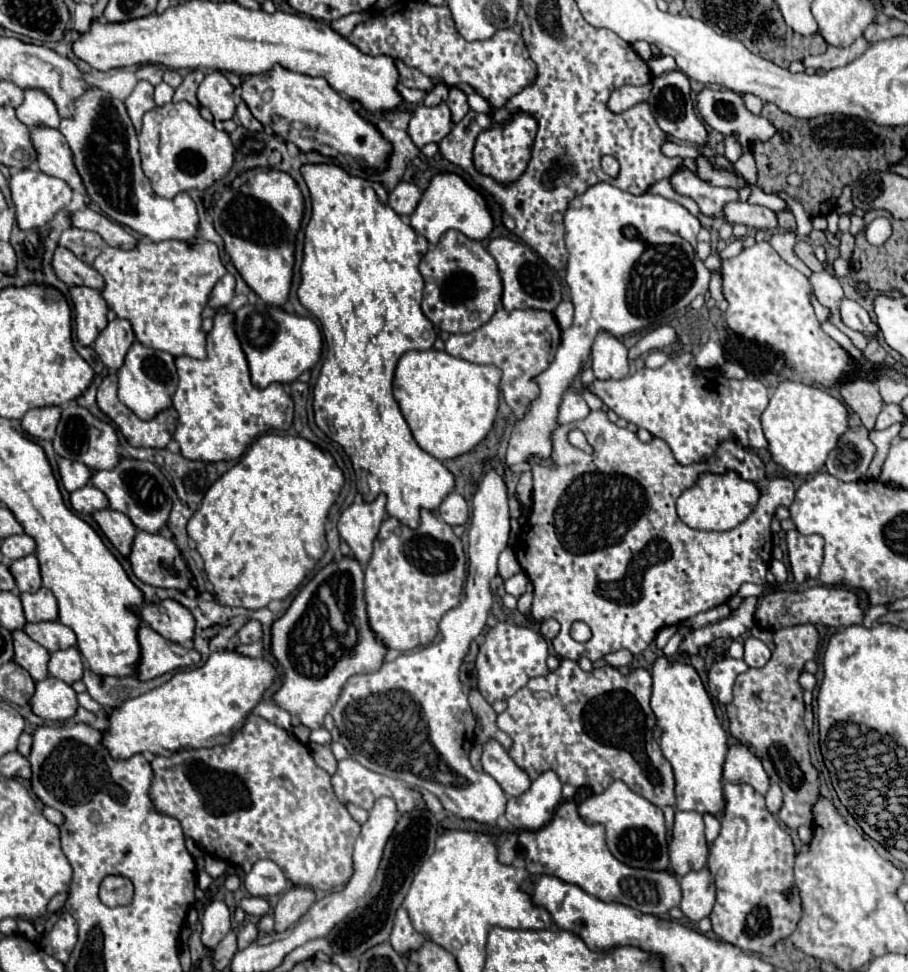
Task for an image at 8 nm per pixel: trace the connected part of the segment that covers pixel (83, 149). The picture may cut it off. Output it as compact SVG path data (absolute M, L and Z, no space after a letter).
M93 87L73 103L73 115L61 121L59 131L65 135L73 151L75 167L91 201L109 219L127 225L151 241L177 239L185 241L187 245L197 241L199 215L195 201L187 193L179 193L175 199L155 195L141 169L137 133L121 101L113 99L107 91Z

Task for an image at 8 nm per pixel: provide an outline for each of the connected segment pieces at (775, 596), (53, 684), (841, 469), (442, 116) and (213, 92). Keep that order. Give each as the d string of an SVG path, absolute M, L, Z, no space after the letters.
M809 587L805 591L771 591L765 593L755 611L755 623L767 631L779 631L783 627L811 623L811 625L829 625L829 627L847 627L851 623L863 623L865 611L859 605L857 593L843 587Z
M47 677L45 681L37 683L37 691L31 697L29 705L35 715L47 721L69 719L79 707L77 693L73 691L73 687L55 677Z
M859 425L847 429L841 435L837 447L829 453L825 467L833 477L841 481L861 481L867 475L873 455L875 445L869 439L869 431Z
M441 103L437 107L425 107L419 105L409 121L409 137L413 143L423 149L427 143L439 143L453 127L451 113L447 103Z
M207 71L203 83L199 85L197 97L203 107L207 107L217 121L233 119L235 115L235 87L219 71Z

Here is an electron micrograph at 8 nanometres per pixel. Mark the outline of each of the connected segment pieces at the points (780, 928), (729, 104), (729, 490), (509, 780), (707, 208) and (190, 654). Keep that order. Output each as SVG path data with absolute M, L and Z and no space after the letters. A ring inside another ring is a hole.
M725 783L725 811L721 817L721 833L709 849L707 867L711 869L717 885L717 901L709 915L713 923L713 931L719 939L737 945L743 951L755 951L761 955L771 955L773 945L791 935L801 917L801 901L799 891L793 879L793 861L797 857L797 849L787 831L781 829L775 815L771 815L765 807L765 797L747 783ZM791 889L791 895L785 897L783 891Z
M703 87L697 93L697 101L695 103L697 103L697 109L699 109L703 121L707 125L711 125L713 129L717 129L719 133L723 133L723 135L737 135L739 143L743 145L743 151L749 151L751 145L755 143L755 139L757 141L767 141L767 139L771 139L775 135L775 127L765 117L753 115L751 111L747 111L745 105L743 105L743 97L733 93L733 91L729 91L729 89L721 89L721 91L713 93L713 89ZM713 95L715 95L715 99L713 99Z
M729 471L727 475L701 475L697 479L695 487L687 489L677 499L677 513L693 529L727 531L747 519L747 515L753 511L757 499L759 499L757 487L749 481L743 481L733 471Z
M497 741L485 743L485 751L481 755L481 765L491 777L497 779L497 783L503 787L503 791L509 797L517 797L529 789L529 783L531 783L529 775L525 775L525 771L521 771L513 763L509 753Z
M689 169L675 171L671 175L673 189L681 195L687 195L697 201L699 209L707 217L723 217L723 207L729 201L737 201L739 193L733 187L715 187L697 175L693 175Z
M141 623L139 627L139 643L141 643L143 655L141 655L137 677L143 681L155 679L163 673L169 673L181 667L197 665L201 659L195 649L187 649L179 643L173 643L161 637L147 623Z

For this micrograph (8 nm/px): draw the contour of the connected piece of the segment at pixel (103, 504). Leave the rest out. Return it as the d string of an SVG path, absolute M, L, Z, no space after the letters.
M85 485L77 491L71 493L71 505L77 513L83 513L83 515L91 515L93 511L101 511L101 509L107 509L109 507L109 501L107 497L93 485Z

